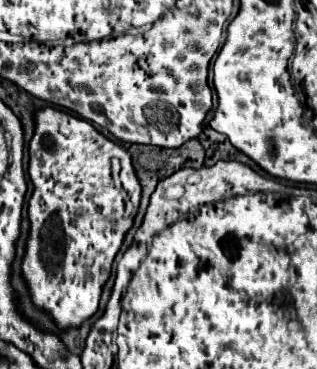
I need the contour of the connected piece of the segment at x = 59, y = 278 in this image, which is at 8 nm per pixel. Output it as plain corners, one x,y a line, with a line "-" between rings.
46,107
36,113
36,133
30,139
28,153
28,173
34,183
34,193
28,205
30,237
22,273
30,287
34,305
46,309
54,317
58,327
78,327
98,309
100,293
106,279
110,277
112,261
138,213
140,183
136,179
132,159
122,147
98,133
90,121
58,111
56,107

